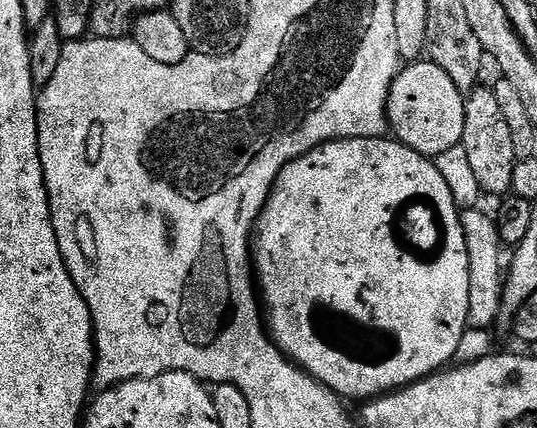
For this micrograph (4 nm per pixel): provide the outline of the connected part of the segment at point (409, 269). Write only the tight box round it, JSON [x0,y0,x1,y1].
[251,136,471,402]

